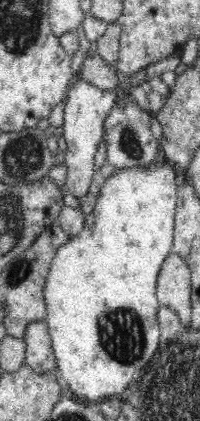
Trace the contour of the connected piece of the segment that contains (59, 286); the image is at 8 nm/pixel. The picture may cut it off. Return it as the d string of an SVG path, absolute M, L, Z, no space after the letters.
M163 164L149 170L123 167L105 180L96 199L95 226L91 224L76 236L62 243L48 269L44 288L46 324L57 362L57 373L67 382L67 394L76 399L99 404L105 399L123 398L129 388L149 364L153 354L163 343L158 322L160 303L156 298L159 273L167 255L172 252L177 206L177 190L183 173L175 174Z

